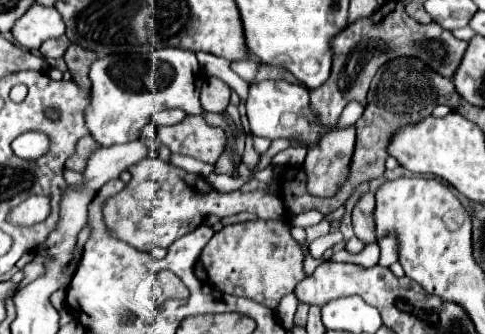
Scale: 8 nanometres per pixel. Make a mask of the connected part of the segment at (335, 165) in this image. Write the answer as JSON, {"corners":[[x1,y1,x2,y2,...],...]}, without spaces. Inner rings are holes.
{"corners":[[355,125,329,131,319,139,319,147,311,147,305,157,305,171,309,177,307,189,319,197,333,197,347,179,353,149]]}

